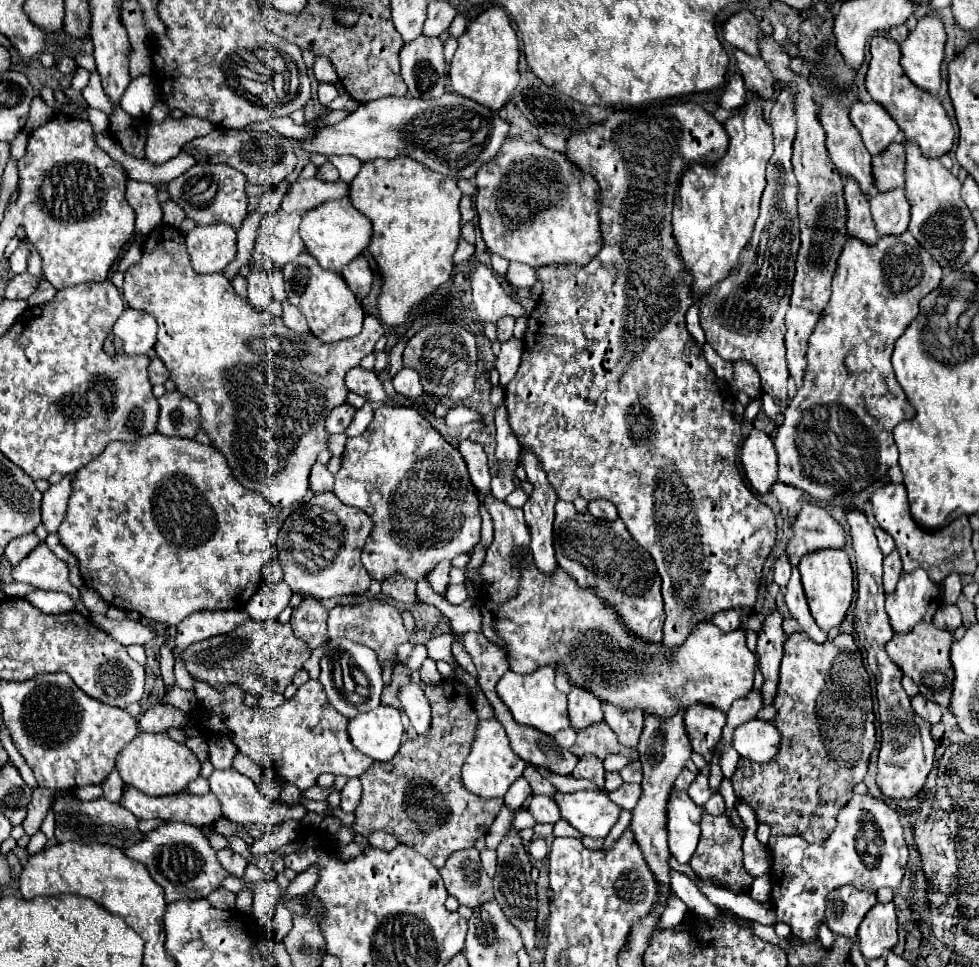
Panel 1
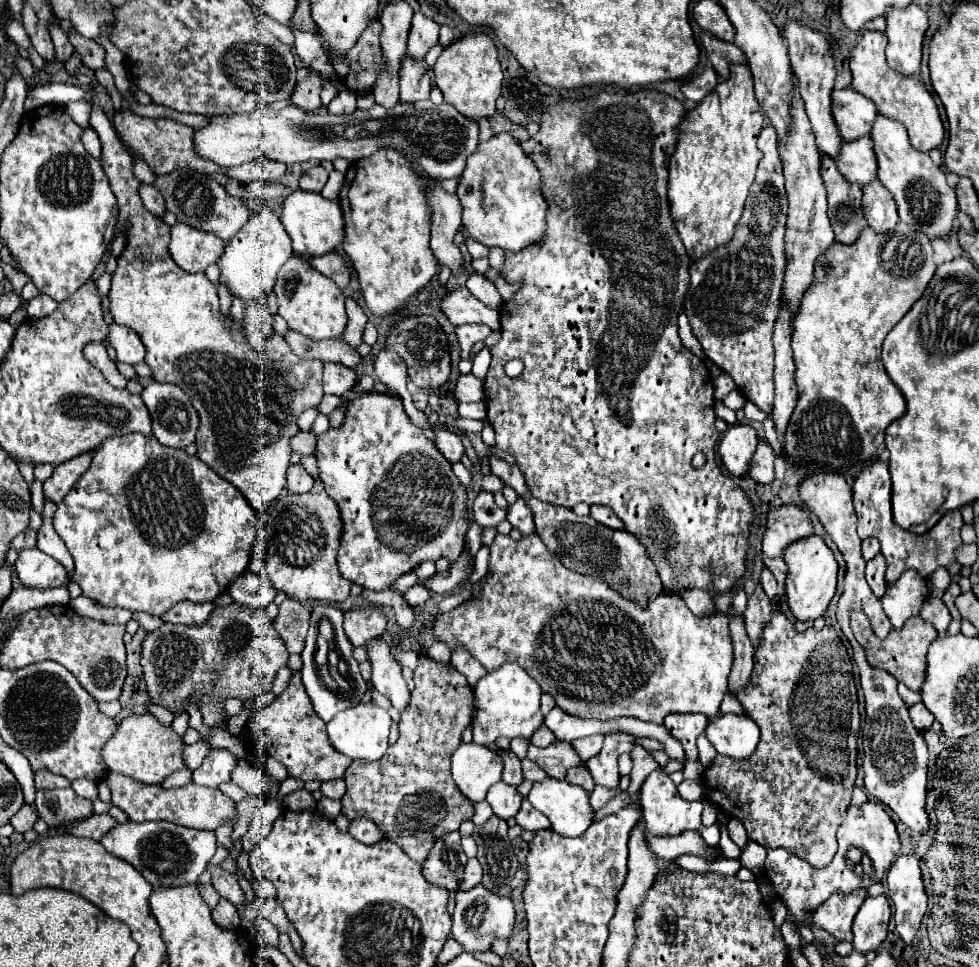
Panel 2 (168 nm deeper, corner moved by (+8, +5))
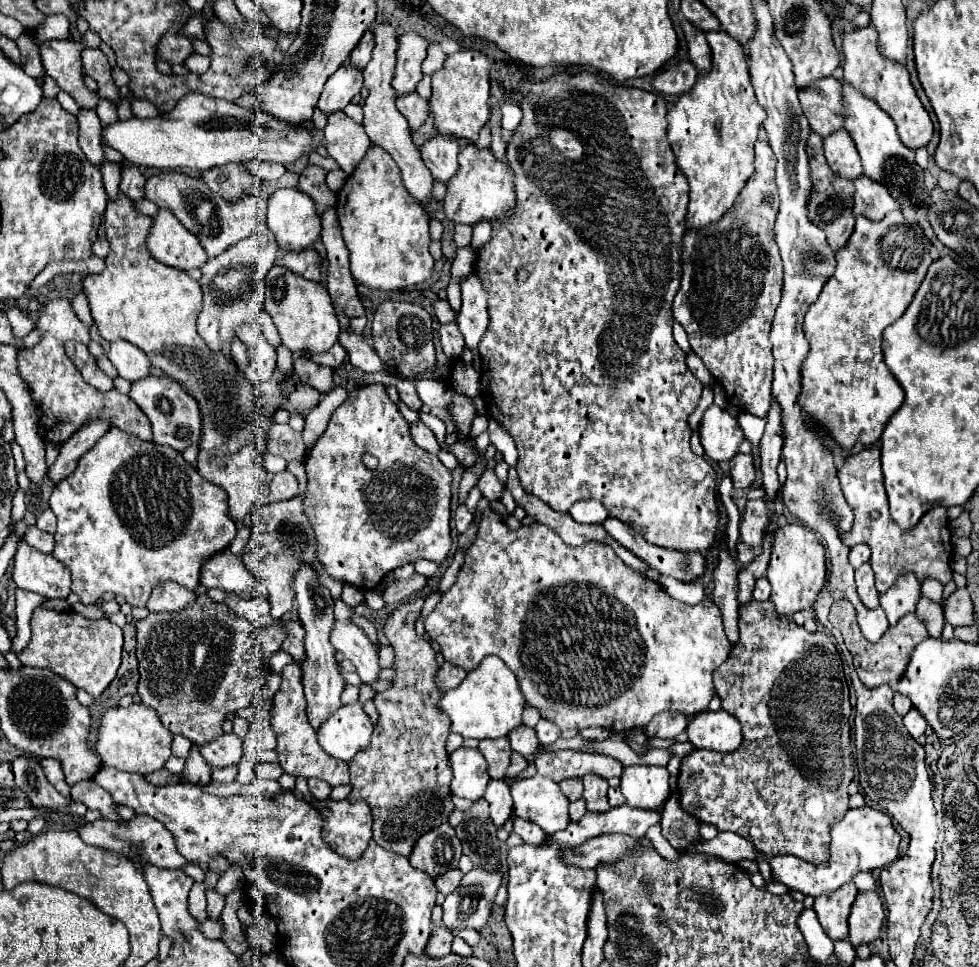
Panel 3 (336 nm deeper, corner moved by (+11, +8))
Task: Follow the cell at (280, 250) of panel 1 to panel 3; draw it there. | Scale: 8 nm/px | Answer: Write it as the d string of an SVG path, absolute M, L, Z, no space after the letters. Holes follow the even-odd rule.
M261 222L253 236L229 246L217 258L211 258L201 266L201 288L203 288L203 310L199 314L199 334L207 340L211 350L229 350L231 340L235 338L235 328L253 322L255 316L263 310L265 304L265 278L269 270L281 258L281 248L273 232Z

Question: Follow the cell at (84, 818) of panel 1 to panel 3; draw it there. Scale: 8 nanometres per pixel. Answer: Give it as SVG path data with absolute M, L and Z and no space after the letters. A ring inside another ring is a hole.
M17 758L13 760L15 784L27 794L33 806L43 806L51 810L61 810L69 806L73 800L71 796L59 794L45 778L39 762L35 758Z

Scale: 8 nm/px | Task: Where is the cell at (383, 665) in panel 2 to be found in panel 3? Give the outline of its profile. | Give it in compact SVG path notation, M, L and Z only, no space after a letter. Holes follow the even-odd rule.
M335 620L331 642L339 652L345 654L345 658L355 664L357 674L365 684L373 684L379 680L379 646L367 638L365 630L361 630L353 622Z

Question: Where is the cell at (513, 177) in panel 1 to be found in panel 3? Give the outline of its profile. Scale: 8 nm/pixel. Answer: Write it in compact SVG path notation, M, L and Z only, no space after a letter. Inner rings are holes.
M467 144L459 156L459 170L453 180L447 182L447 196L443 200L445 216L455 224L475 226L479 222L501 222L513 216L517 206L515 194L515 174L511 166L491 152L491 148L477 148L475 144Z

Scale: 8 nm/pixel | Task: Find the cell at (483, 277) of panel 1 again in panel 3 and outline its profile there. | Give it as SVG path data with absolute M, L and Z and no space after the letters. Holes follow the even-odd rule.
M381 22L375 24L371 28L373 38L375 38L375 48L371 54L371 62L367 64L367 68L363 70L363 78L365 78L365 88L369 90L369 96L363 104L363 112L365 112L365 120L363 120L363 128L367 132L367 136L371 138L373 144L381 146L385 152L391 154L391 158L397 162L401 176L403 176L403 184L407 188L407 192L421 202L423 206L427 206L427 202L433 202L433 176L431 172L425 168L417 146L413 144L411 138L411 130L409 124L405 120L405 116L401 116L401 112L395 108L395 88L393 88L393 70L397 64L397 48L399 48L399 32L393 24L389 22Z

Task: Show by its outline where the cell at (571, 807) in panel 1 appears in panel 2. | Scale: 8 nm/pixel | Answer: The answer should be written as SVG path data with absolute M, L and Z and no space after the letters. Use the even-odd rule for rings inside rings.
M548 777L540 783L534 783L526 799L550 819L550 829L562 837L582 835L594 819L594 813L588 805L588 793L582 787L566 781Z

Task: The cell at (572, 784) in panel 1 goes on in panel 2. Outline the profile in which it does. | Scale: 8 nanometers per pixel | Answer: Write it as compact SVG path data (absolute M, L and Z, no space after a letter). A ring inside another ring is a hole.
M522 759L522 773L524 773L524 779L528 781L542 781L544 777L544 771L540 771L540 767L536 763L532 763L530 759Z

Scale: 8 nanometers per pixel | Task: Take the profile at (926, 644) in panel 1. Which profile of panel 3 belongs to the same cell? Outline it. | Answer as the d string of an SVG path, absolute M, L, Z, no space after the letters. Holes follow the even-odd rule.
M837 600L831 606L829 620L835 628L841 630L841 634L845 638L845 646L853 656L855 670L867 688L877 688L881 684L889 684L891 688L895 688L895 684L901 680L901 676L907 670L907 664L911 660L915 646L929 636L925 624L921 620L917 620L915 614L905 614L895 626L889 626L889 630L883 634L883 638L877 644L871 644L867 638L863 638L859 624L857 624L857 612L849 600Z

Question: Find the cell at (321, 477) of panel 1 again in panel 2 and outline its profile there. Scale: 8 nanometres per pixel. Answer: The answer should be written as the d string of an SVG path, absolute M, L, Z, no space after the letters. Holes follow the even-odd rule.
M300 463L288 467L288 471L286 471L286 489L290 493L306 493L306 491L312 489L312 483L314 483L314 477L308 475Z

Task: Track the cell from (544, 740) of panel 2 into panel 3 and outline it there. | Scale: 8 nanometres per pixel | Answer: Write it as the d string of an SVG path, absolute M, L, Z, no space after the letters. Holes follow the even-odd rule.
M521 726L521 728L515 728L513 732L509 732L509 742L511 742L511 748L515 752L521 752L523 756L529 756L533 754L541 744L537 740L537 734L535 734L535 728L529 728L529 726Z

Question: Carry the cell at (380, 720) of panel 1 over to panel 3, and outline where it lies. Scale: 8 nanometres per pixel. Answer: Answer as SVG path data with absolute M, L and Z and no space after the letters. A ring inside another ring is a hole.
M361 702L341 706L319 728L319 744L329 756L349 762L371 744L373 722Z

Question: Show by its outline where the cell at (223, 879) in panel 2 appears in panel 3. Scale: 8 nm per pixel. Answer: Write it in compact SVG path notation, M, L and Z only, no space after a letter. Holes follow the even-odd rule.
M209 888L207 890L207 914L211 918L219 918L223 906L225 906L225 896L221 896L215 888Z

